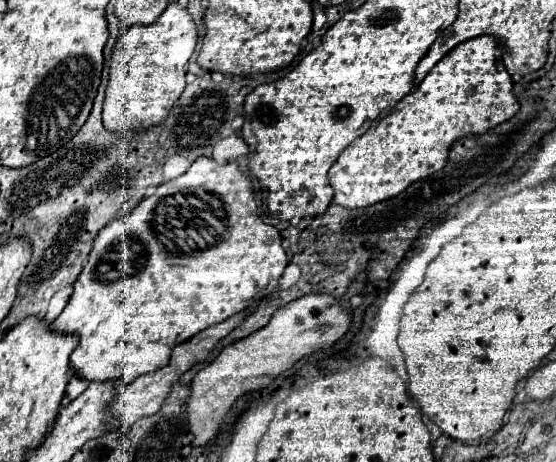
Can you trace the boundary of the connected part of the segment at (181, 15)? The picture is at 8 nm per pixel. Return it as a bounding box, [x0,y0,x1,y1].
[102,1,196,133]

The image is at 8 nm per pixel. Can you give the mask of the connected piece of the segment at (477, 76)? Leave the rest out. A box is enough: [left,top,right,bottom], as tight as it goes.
[328,35,518,209]

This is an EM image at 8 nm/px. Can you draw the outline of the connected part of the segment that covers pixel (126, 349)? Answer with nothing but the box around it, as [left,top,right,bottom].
[52,157,288,383]

